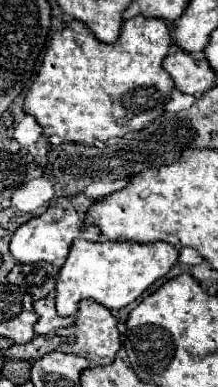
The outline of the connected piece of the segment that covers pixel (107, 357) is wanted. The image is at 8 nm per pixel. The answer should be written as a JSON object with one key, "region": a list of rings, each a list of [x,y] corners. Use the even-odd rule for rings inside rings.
{"region":[[[81,300],[79,310],[77,310],[77,322],[71,324],[69,328],[55,330],[55,334],[61,336],[59,350],[83,356],[93,366],[111,364],[115,360],[117,350],[121,348],[121,336],[119,336],[119,330],[117,330],[117,318],[111,314],[111,310],[107,310],[105,306],[99,306],[95,300]]]}

